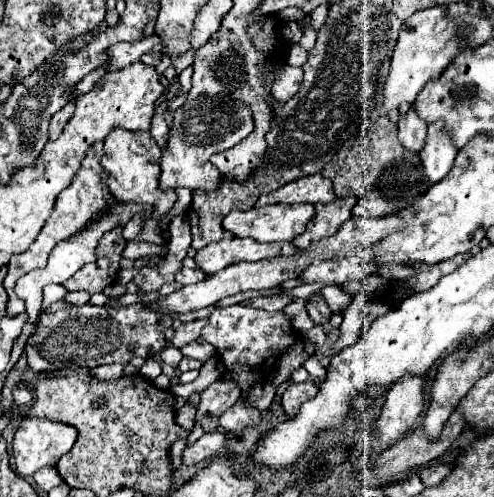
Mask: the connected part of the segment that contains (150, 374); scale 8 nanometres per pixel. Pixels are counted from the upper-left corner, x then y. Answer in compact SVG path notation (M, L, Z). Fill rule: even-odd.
M146 359L144 367L140 369L140 375L146 375L146 379L150 379L150 381L154 381L160 373L162 373L162 367L160 367L160 363L154 361L154 359Z

